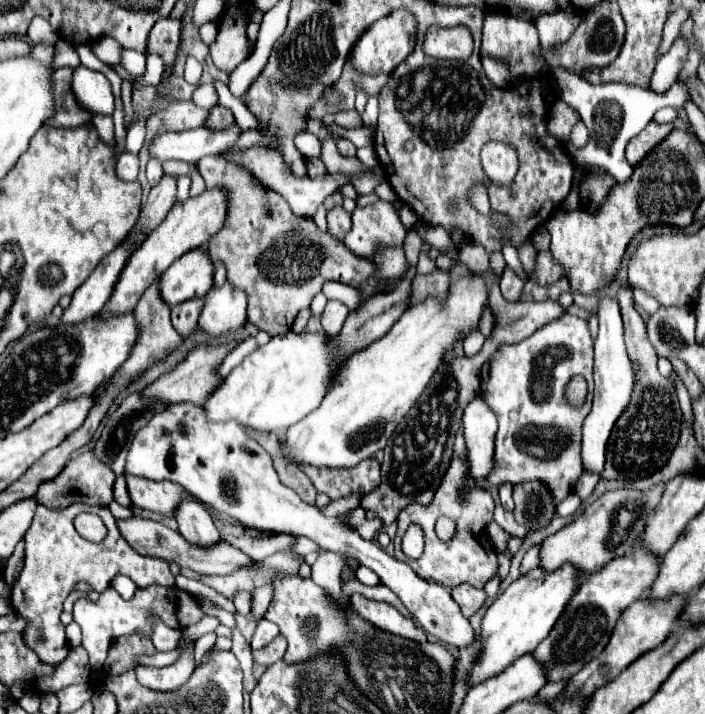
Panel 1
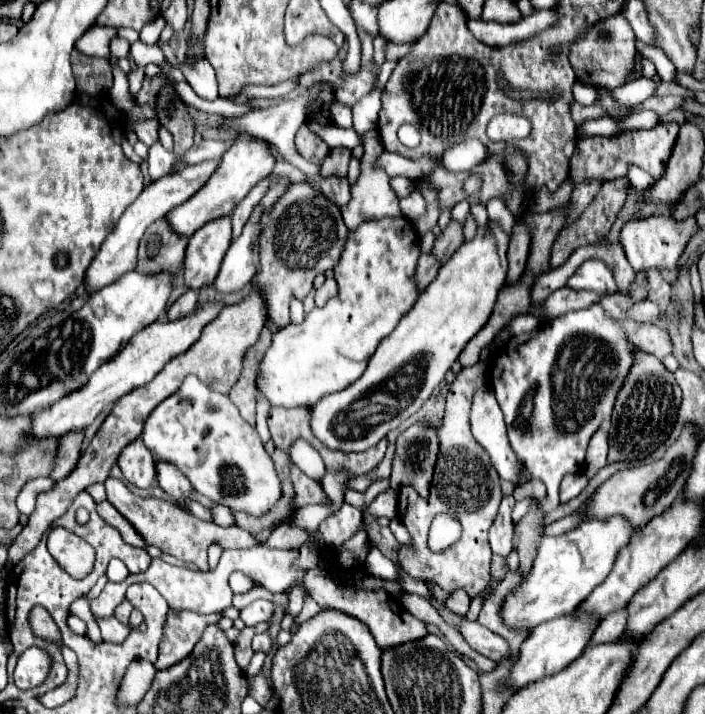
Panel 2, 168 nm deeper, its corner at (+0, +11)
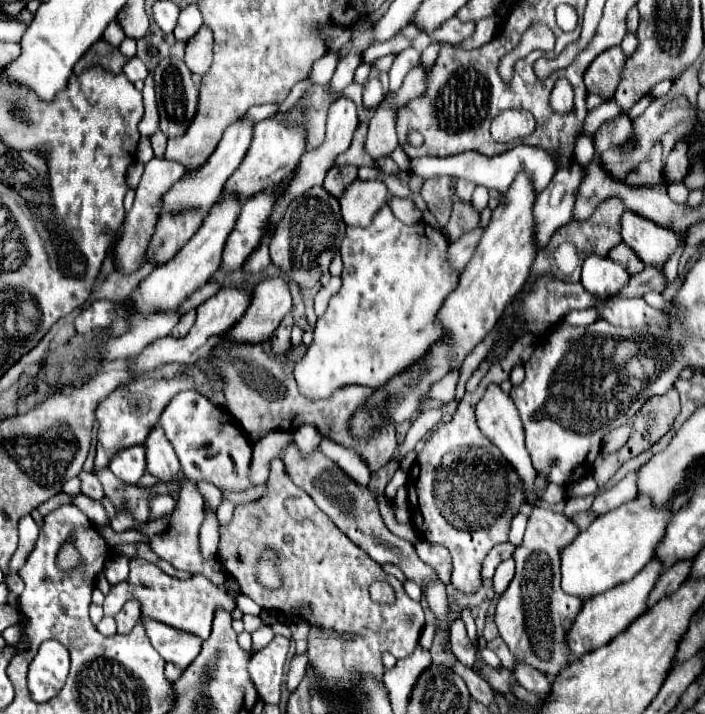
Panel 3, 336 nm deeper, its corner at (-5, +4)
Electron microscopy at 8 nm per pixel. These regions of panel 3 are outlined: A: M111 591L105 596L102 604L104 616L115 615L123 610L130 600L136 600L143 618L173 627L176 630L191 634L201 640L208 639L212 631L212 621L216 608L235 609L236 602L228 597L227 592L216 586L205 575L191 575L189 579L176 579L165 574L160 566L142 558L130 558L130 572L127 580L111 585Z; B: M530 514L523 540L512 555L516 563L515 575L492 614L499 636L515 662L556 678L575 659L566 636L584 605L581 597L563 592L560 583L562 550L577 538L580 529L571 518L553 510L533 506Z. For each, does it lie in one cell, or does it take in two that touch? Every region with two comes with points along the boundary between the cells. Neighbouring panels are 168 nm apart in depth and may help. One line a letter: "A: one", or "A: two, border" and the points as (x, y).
A: one
B: one

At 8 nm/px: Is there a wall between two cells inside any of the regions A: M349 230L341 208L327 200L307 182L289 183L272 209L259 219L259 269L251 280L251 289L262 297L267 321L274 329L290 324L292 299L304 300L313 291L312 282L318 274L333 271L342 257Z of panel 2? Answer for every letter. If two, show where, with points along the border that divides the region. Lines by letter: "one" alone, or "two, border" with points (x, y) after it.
A: one

